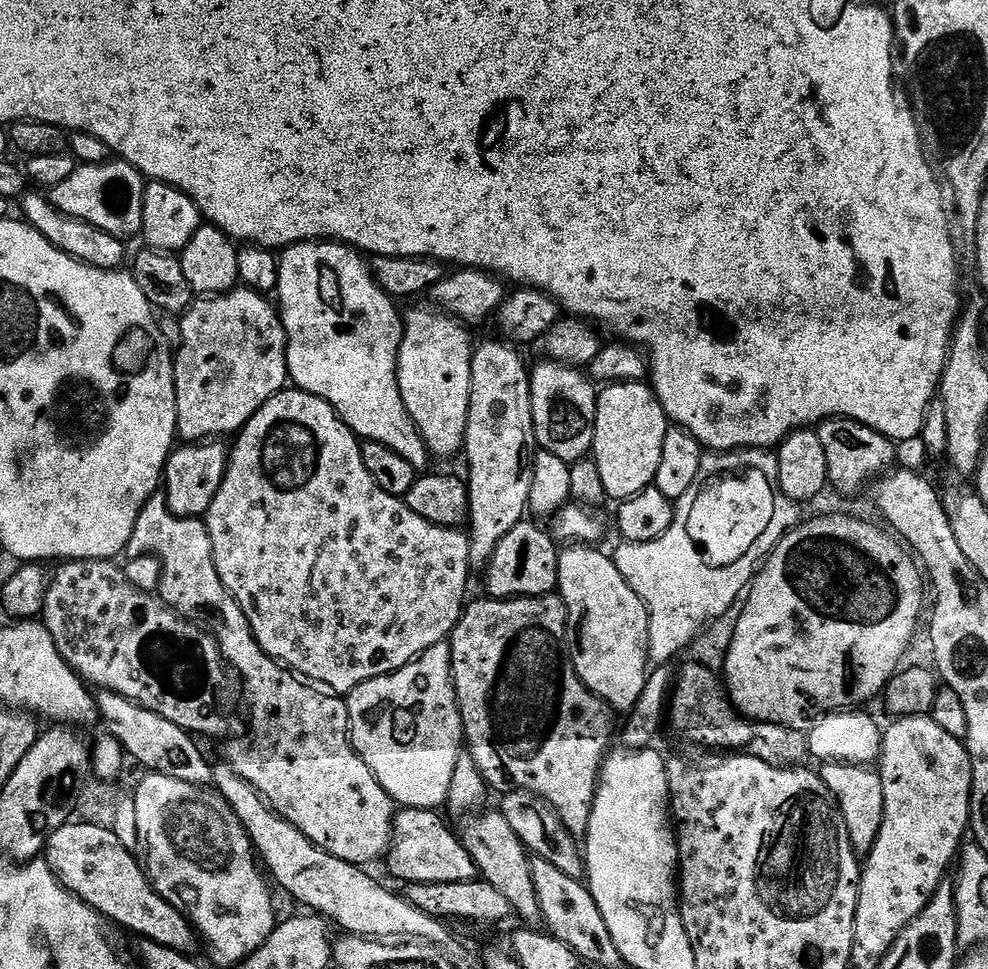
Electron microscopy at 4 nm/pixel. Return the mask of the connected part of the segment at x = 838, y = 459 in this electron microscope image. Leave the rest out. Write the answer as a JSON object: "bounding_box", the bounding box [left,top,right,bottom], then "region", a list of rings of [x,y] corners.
{"bounding_box":[818,418,896,496],"region":[[[833,418],[823,421],[818,428],[822,438],[822,450],[826,450],[828,483],[844,496],[852,496],[864,483],[875,481],[893,467],[896,459],[896,444],[887,436],[878,434],[870,426],[857,420]]]}

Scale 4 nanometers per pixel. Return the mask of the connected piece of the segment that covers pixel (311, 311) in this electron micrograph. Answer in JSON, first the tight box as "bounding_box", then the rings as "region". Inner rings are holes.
{"bounding_box":[274,240,430,470],"region":[[[306,240],[302,244],[291,244],[291,246],[279,253],[278,259],[280,261],[280,273],[278,274],[278,286],[276,287],[274,296],[278,301],[280,321],[284,323],[284,329],[288,335],[288,374],[291,383],[299,391],[309,392],[326,401],[336,411],[336,415],[339,416],[340,421],[351,432],[355,432],[361,441],[367,442],[373,440],[379,444],[390,446],[390,450],[394,450],[394,454],[402,454],[402,458],[406,458],[406,462],[410,462],[410,466],[414,466],[417,470],[427,469],[429,467],[429,465],[427,466],[428,460],[430,461],[428,447],[424,439],[420,437],[419,432],[416,431],[416,426],[413,424],[410,414],[402,402],[402,394],[398,386],[396,363],[398,362],[398,354],[400,353],[400,343],[404,337],[402,312],[401,309],[396,309],[398,307],[397,301],[393,297],[387,296],[380,288],[380,283],[372,275],[369,261],[357,249],[349,248],[347,244],[333,242],[331,240]]]}

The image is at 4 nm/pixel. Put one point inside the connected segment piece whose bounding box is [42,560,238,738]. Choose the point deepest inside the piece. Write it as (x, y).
(111, 633)

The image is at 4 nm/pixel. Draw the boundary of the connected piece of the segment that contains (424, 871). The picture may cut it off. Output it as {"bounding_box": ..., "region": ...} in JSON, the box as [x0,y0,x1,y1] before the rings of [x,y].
{"bounding_box":[388,807,477,885],"region":[[[401,807],[392,822],[392,841],[388,844],[388,872],[405,885],[426,882],[466,882],[477,879],[476,864],[455,831],[448,829],[439,811],[430,808]]]}

